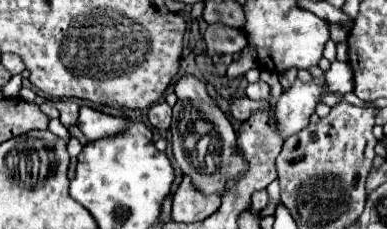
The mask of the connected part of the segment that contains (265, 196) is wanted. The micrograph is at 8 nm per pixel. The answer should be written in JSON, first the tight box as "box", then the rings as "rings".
{"box":[251,189,269,211],"rings":[[[261,189],[261,191],[255,191],[253,193],[253,197],[251,197],[251,205],[253,205],[253,209],[255,211],[261,211],[261,209],[265,209],[267,205],[269,205],[269,193],[267,193],[267,189]]]}

